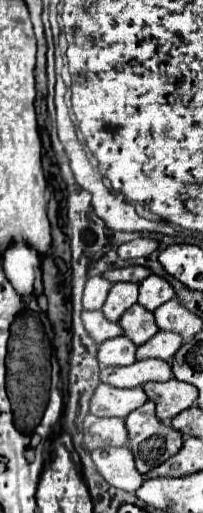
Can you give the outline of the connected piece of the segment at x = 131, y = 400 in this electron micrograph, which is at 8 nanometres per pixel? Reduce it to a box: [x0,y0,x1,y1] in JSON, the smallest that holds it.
[90,384,148,418]

